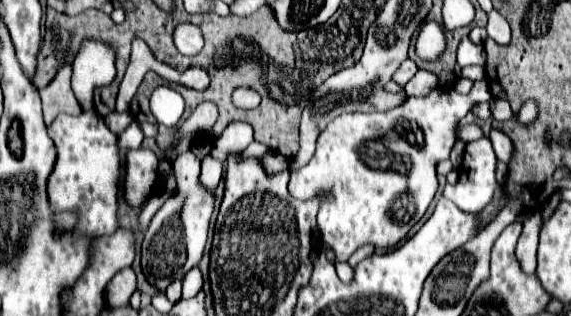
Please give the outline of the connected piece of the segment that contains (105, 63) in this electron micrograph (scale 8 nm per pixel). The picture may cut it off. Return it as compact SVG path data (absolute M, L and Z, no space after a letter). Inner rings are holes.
M86 39L73 61L73 93L83 111L93 109L93 89L109 85L115 79L115 47L107 41Z

